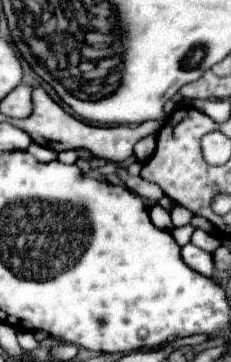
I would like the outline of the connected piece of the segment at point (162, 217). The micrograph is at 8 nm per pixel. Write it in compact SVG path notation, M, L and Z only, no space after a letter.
M153 205L153 207L149 209L149 215L151 215L151 221L153 221L153 225L157 225L159 229L165 229L165 231L171 231L171 229L173 229L173 223L171 223L171 217L169 217L169 213L161 211L161 207Z

